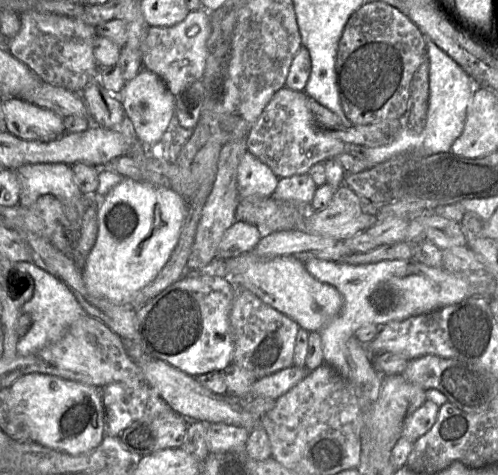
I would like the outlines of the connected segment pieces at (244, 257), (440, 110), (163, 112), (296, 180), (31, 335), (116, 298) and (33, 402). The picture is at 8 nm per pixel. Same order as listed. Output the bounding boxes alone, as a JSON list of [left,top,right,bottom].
[[225,252,343,332],[364,36,476,168],[118,67,174,155],[273,174,317,205],[16,261,86,356],[82,177,188,305],[9,373,106,455]]

